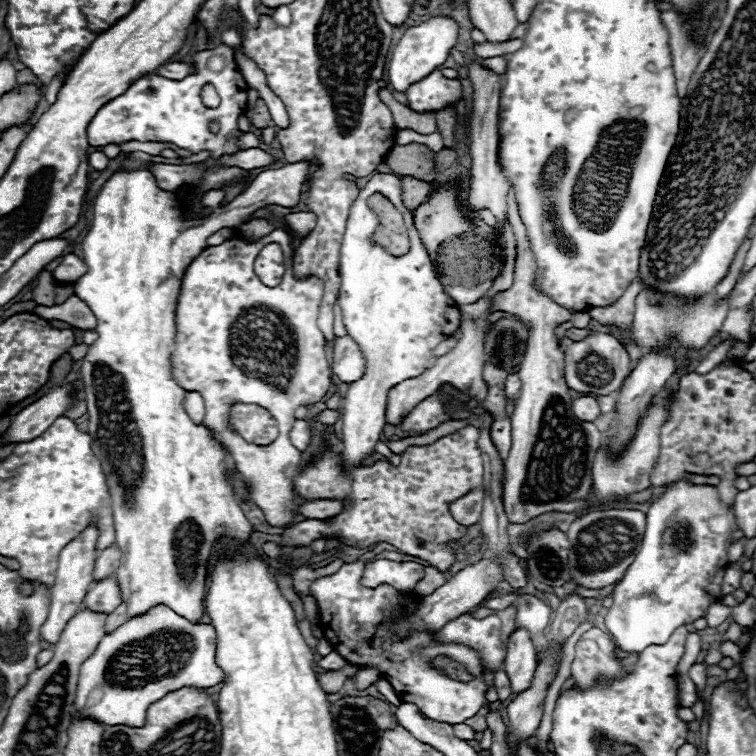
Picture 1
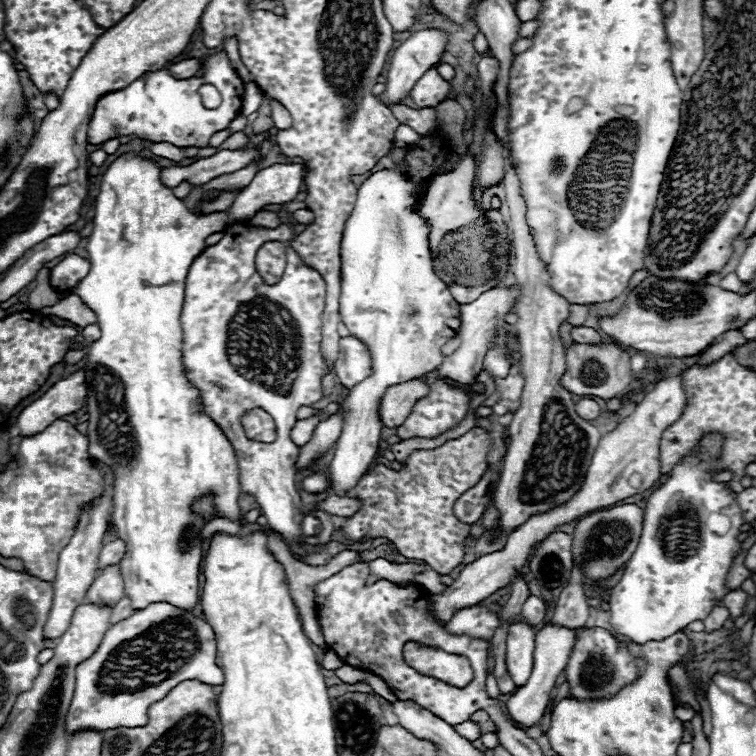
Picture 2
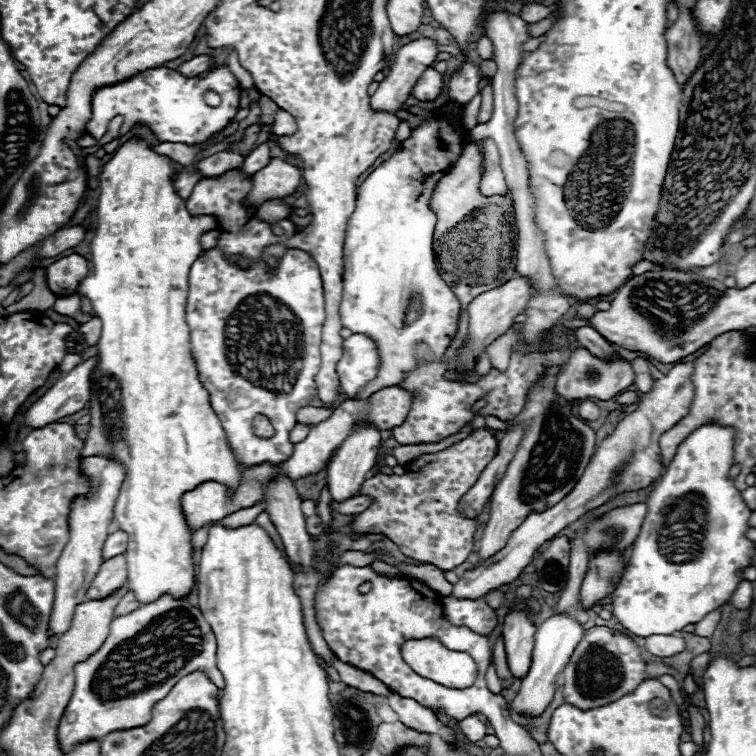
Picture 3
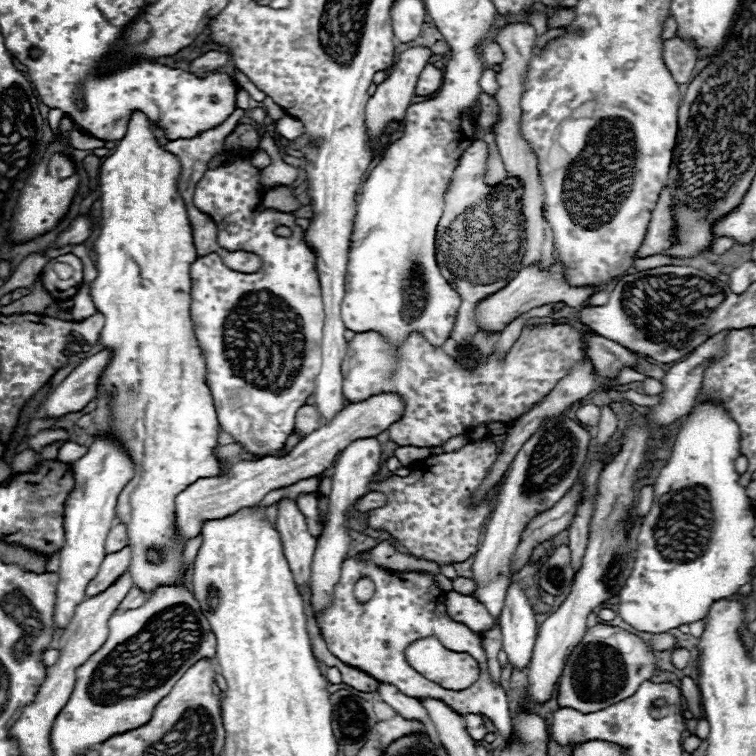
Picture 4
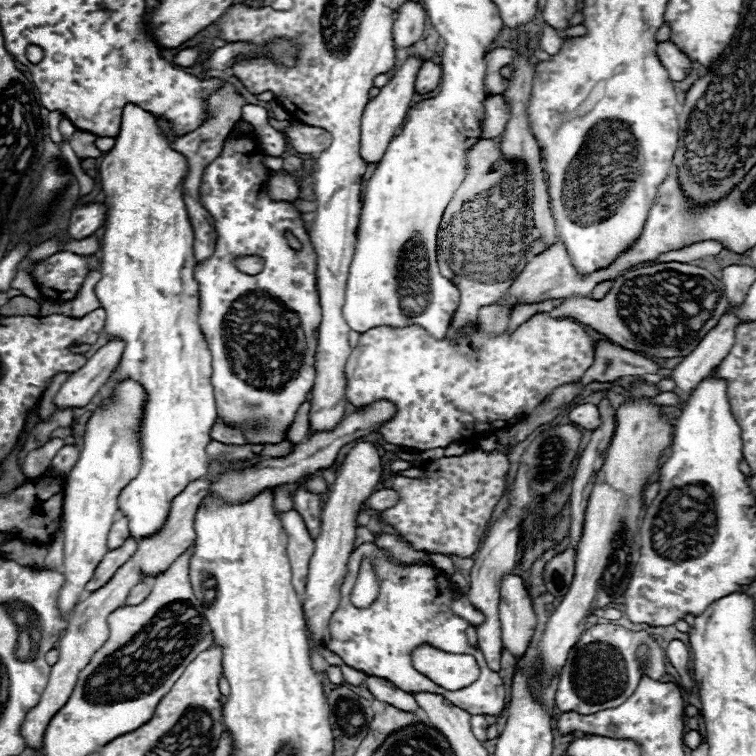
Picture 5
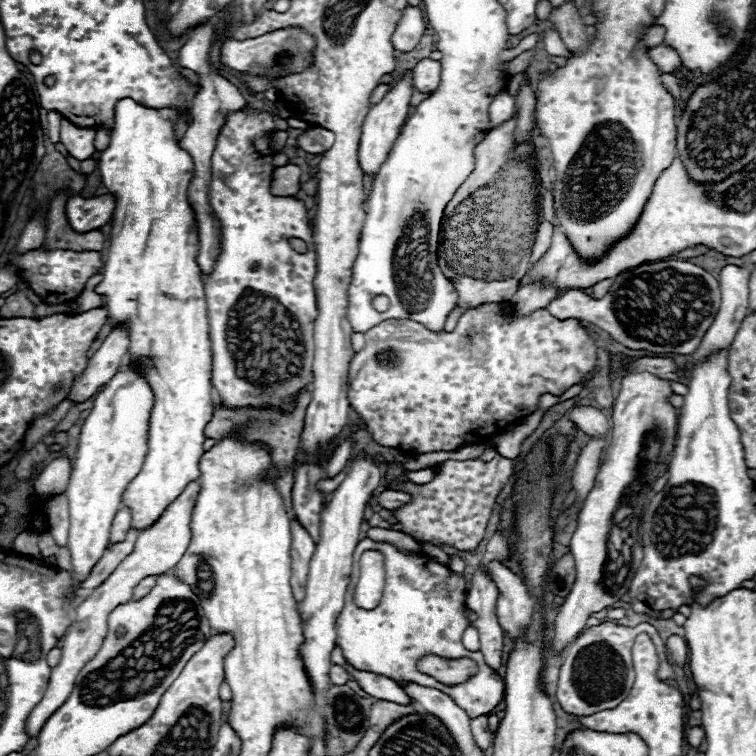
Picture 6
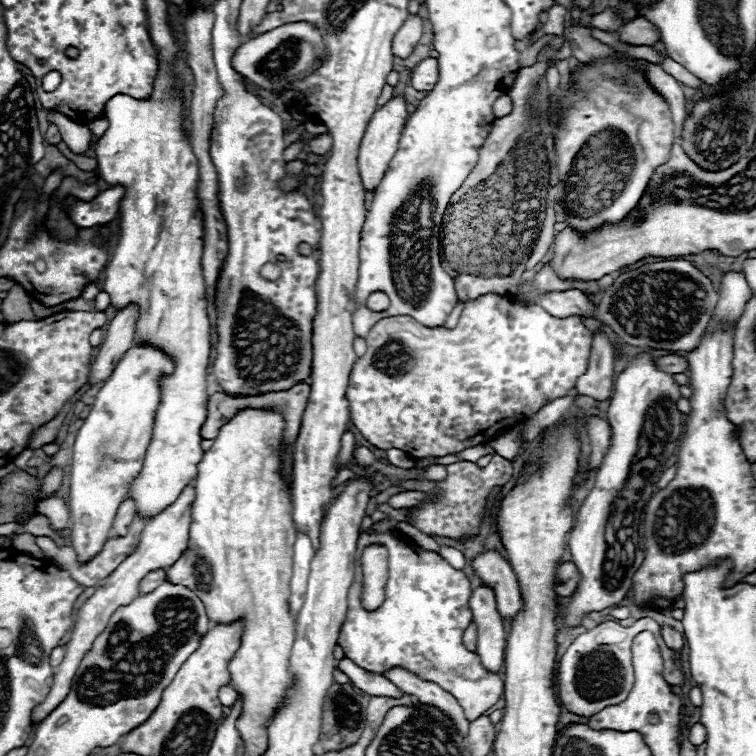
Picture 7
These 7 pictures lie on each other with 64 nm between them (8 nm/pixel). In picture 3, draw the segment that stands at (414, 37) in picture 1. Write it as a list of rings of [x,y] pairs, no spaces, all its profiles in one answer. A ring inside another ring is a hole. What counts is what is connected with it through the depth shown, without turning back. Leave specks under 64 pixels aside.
[[[418,38],[418,40],[412,40],[410,44],[402,46],[396,52],[394,64],[388,67],[386,78],[380,82],[376,94],[370,98],[370,108],[376,110],[376,112],[388,112],[388,114],[396,114],[398,110],[404,110],[406,108],[406,100],[412,96],[412,88],[416,86],[416,82],[422,76],[422,72],[428,66],[432,66],[436,56],[438,56],[436,42],[428,40],[428,38]]]

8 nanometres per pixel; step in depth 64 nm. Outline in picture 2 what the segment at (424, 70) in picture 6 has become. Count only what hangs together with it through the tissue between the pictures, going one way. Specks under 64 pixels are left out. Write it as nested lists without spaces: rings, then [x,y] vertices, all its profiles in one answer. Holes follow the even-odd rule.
[[[430,68],[410,90],[410,98],[420,108],[434,108],[438,106],[446,94],[450,92],[450,82],[446,82],[436,68]]]

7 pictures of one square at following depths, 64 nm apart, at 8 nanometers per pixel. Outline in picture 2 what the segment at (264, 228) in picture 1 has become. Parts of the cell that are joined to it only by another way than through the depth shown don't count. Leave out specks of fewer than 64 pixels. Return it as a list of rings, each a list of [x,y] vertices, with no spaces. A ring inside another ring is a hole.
[[[258,210],[252,218],[250,224],[256,224],[256,226],[266,226],[266,228],[278,228],[280,226],[280,216],[272,210]]]

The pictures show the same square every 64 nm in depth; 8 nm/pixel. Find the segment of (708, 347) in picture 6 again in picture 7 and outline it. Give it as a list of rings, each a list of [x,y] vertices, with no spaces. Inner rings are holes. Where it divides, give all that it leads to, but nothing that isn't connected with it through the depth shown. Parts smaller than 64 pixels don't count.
[[[728,272],[722,280],[722,290],[720,290],[720,300],[716,306],[716,314],[720,318],[730,320],[734,326],[744,312],[744,306],[750,298],[750,286],[744,278],[742,272]]]

